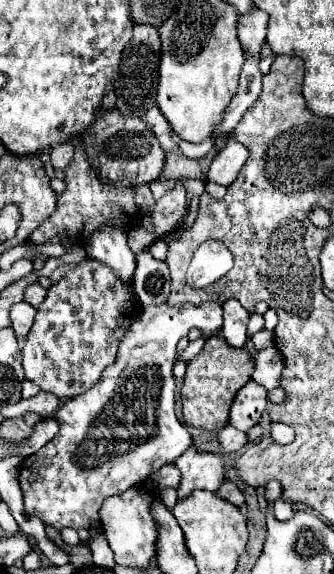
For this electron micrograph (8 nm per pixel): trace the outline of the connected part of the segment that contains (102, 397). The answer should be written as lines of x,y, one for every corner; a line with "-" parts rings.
181,304
181,306
145,306
139,318
131,324
125,338
119,344
117,360
105,368
101,380
87,392
65,400
57,412
55,420
59,422
57,436
47,442
39,452
23,460
23,470
31,474
19,474
19,486
23,492
25,512
43,520
43,524
61,528
97,528
99,506
107,496
121,494
131,486
143,482
149,474
159,470
163,464
171,464
181,456
191,444
191,436
183,424
179,424
173,412
173,364
175,364
175,346
189,334
191,328
199,329
206,336
221,332
221,304

